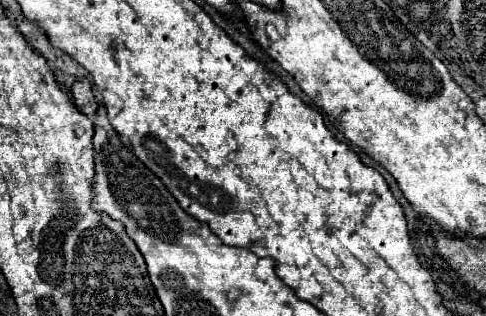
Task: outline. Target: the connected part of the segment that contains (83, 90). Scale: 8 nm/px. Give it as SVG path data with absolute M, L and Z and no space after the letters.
M77 79L71 87L71 93L73 93L73 103L75 107L87 115L87 117L93 117L95 111L97 111L97 101L95 101L95 95L93 95L93 87L89 83L89 79Z

